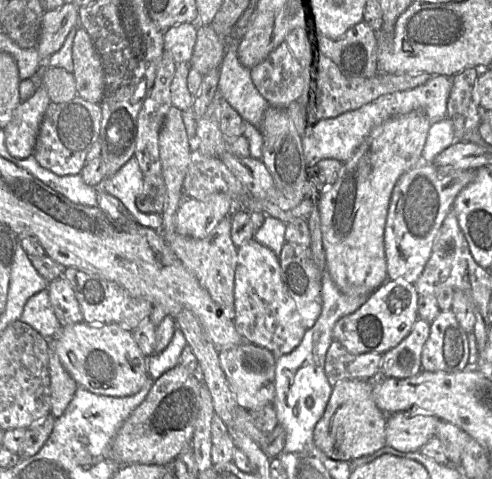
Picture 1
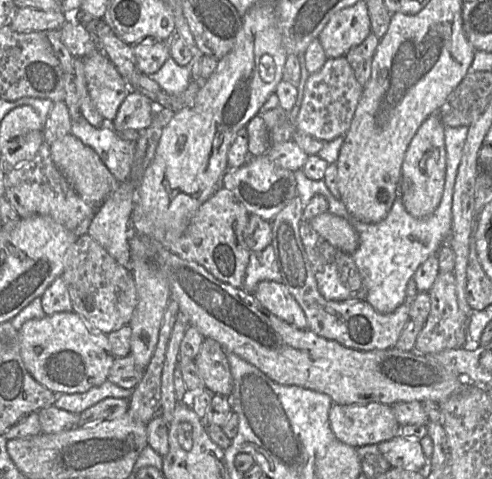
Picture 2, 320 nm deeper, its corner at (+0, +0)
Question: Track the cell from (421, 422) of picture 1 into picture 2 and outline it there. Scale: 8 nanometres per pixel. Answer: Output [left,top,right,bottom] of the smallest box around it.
[329,403,400,448]

